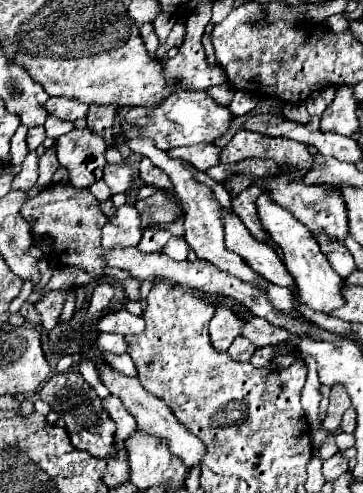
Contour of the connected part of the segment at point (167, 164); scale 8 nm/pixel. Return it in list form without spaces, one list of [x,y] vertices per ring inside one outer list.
[[[124,125],[124,133],[130,137],[128,139],[128,145],[134,153],[142,155],[142,157],[148,157],[152,163],[156,163],[156,167],[160,167],[164,173],[168,173],[172,185],[174,185],[174,193],[180,197],[184,209],[186,209],[186,221],[184,221],[184,237],[186,241],[190,243],[190,247],[196,251],[196,255],[200,259],[206,259],[210,261],[212,265],[216,265],[220,271],[224,273],[230,273],[230,275],[236,275],[240,281],[244,283],[252,283],[254,287],[260,287],[260,291],[264,291],[264,295],[268,295],[268,301],[272,303],[272,307],[276,307],[278,311],[284,311],[284,315],[300,315],[300,319],[304,319],[304,315],[296,309],[294,305],[294,295],[288,287],[280,287],[280,285],[274,285],[270,283],[268,279],[264,279],[262,275],[256,275],[256,271],[252,271],[252,267],[248,267],[248,263],[244,263],[244,259],[240,259],[236,253],[228,251],[224,247],[224,227],[222,227],[222,215],[220,215],[220,203],[214,199],[214,193],[210,187],[206,187],[204,183],[198,183],[192,175],[192,171],[180,161],[180,159],[172,159],[168,157],[164,151],[156,149],[154,147],[154,141],[152,139],[140,139],[138,135],[138,129],[136,127],[128,127]]]

